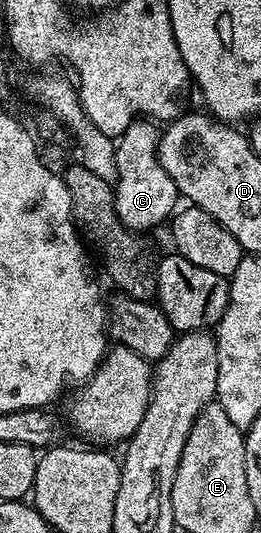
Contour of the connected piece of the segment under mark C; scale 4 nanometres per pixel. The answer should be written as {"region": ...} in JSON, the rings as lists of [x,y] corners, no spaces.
{"region":[[[141,118],[130,122],[120,136],[115,137],[116,179],[114,191],[118,218],[129,232],[147,233],[147,228],[156,228],[177,211],[178,193],[174,178],[166,174],[162,162],[156,157],[161,129],[151,119]]]}

